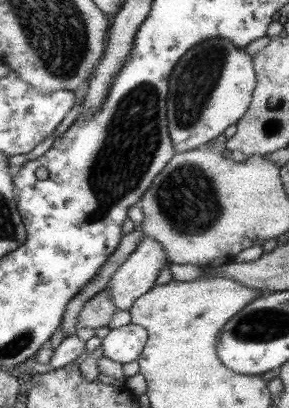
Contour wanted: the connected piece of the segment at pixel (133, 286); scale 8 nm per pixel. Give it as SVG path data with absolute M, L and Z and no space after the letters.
M144 237L106 286L118 311L129 311L135 299L152 290L167 263L164 246L152 238Z

